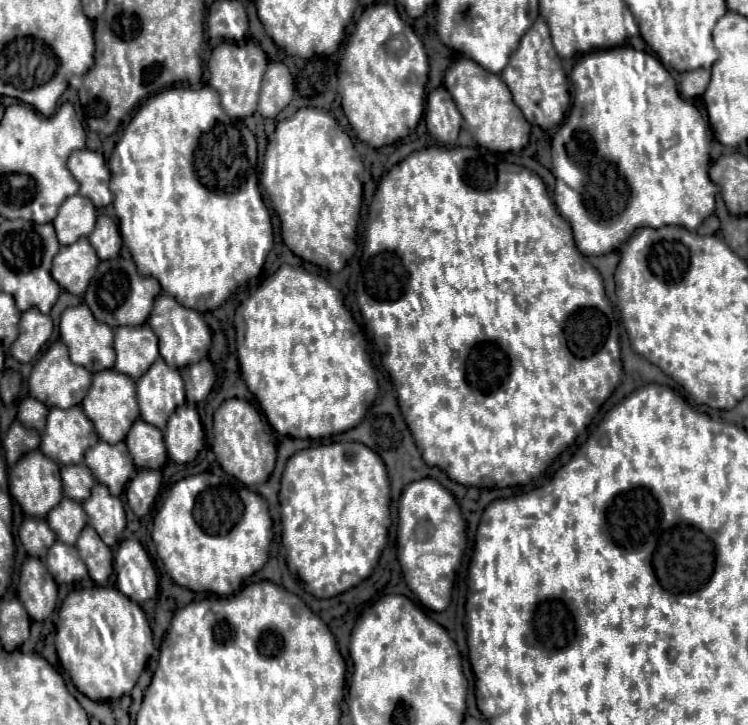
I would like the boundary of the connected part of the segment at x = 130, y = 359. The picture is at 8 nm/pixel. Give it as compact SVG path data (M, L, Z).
M147 323L142 326L118 326L114 328L114 350L118 356L114 370L128 374L132 378L140 378L150 368L150 364L158 358L158 340Z

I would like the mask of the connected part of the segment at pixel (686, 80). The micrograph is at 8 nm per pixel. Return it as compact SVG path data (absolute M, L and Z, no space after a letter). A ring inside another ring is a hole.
M692 70L680 76L680 96L684 100L700 98L710 82L710 70Z

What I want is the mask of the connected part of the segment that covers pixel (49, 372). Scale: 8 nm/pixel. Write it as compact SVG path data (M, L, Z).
M56 342L34 364L30 380L28 380L28 388L30 388L30 396L34 396L36 400L40 400L48 408L50 406L70 408L72 404L80 404L82 402L82 398L86 396L86 392L90 388L90 378L92 378L92 374L86 368L70 362L66 344L64 342Z

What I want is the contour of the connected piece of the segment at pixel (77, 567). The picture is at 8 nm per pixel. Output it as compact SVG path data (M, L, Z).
M56 540L52 548L48 548L46 566L58 584L62 584L62 582L68 584L68 582L86 578L86 566L80 560L76 548L70 544L64 544L60 540Z

